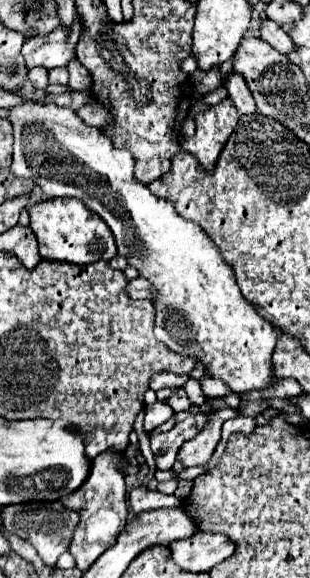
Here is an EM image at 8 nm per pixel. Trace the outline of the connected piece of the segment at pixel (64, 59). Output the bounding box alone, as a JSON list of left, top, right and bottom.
[22,16,82,68]

